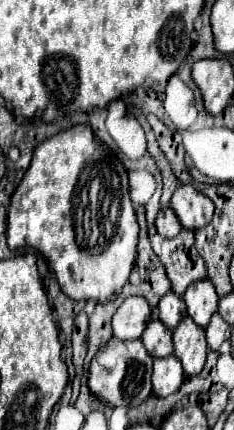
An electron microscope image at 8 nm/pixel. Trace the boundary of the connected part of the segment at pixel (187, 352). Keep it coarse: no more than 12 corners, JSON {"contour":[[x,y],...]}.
{"contour":[[193,320],[173,330],[173,354],[185,376],[201,372],[205,330]]}

